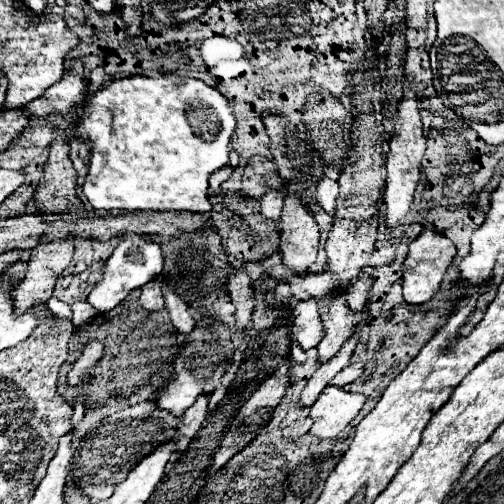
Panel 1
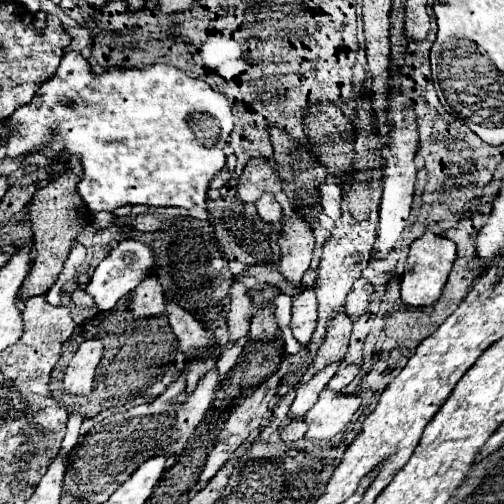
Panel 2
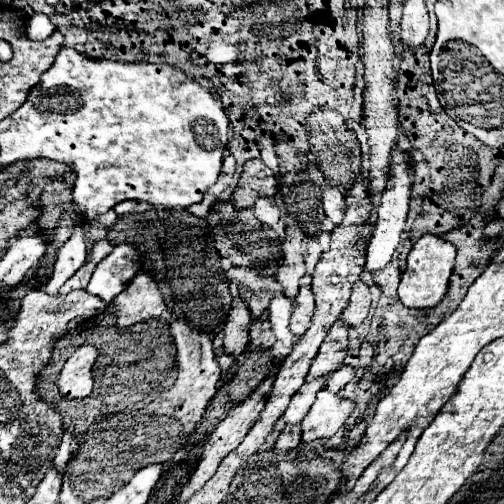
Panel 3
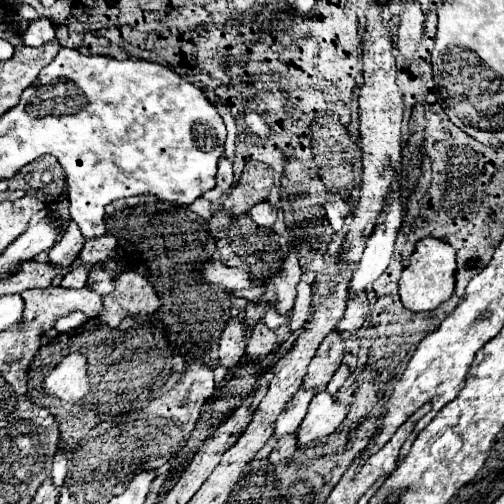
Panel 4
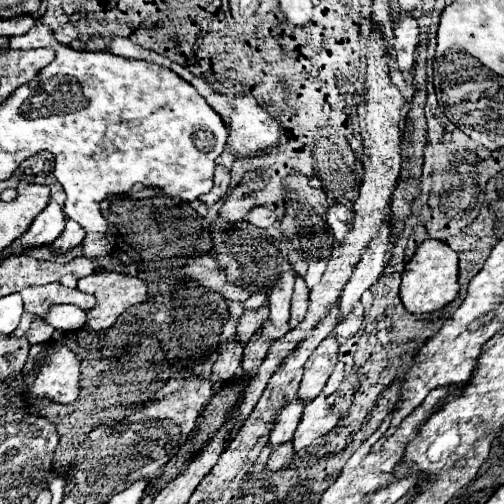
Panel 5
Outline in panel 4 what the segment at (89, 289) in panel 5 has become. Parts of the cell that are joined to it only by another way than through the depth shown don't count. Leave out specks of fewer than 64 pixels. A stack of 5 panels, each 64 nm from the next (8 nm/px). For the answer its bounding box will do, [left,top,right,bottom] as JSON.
[96,272,160,328]

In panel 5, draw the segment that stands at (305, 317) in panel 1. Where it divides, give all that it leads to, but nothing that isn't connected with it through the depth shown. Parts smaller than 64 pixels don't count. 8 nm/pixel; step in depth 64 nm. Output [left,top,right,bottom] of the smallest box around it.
[290,276,308,328]

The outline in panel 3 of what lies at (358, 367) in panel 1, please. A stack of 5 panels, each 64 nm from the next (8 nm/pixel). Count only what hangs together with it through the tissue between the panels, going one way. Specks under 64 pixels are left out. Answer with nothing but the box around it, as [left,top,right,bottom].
[326,364,354,392]

